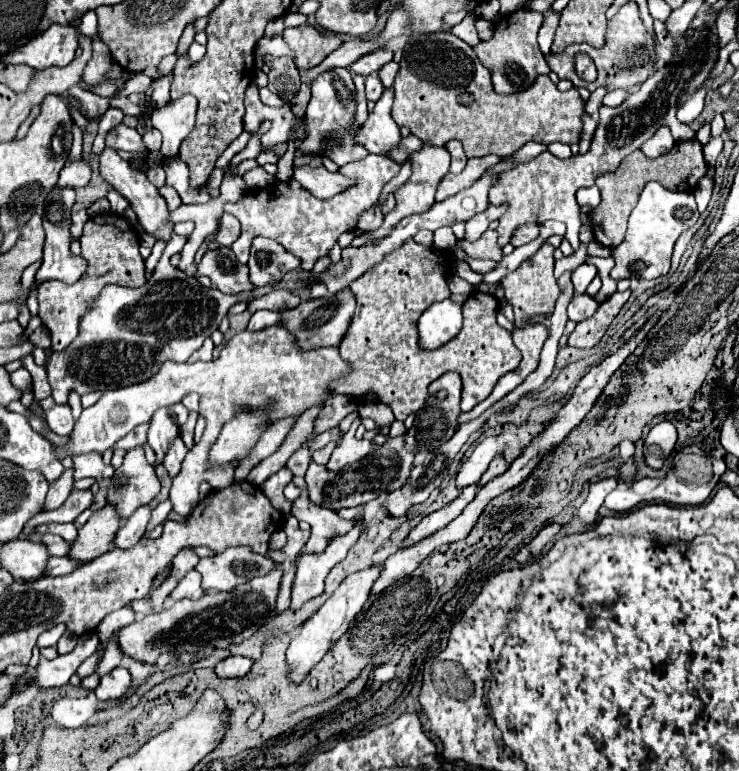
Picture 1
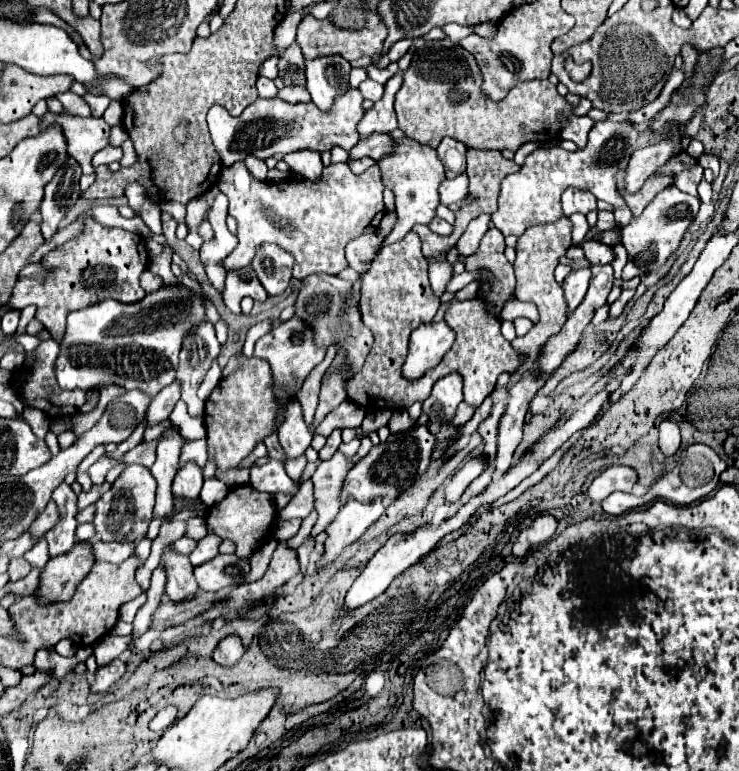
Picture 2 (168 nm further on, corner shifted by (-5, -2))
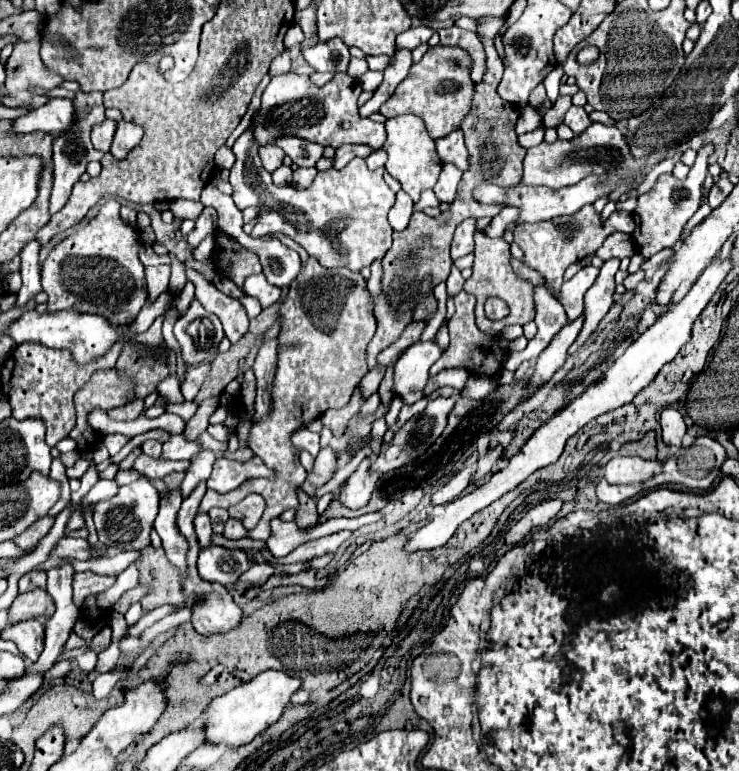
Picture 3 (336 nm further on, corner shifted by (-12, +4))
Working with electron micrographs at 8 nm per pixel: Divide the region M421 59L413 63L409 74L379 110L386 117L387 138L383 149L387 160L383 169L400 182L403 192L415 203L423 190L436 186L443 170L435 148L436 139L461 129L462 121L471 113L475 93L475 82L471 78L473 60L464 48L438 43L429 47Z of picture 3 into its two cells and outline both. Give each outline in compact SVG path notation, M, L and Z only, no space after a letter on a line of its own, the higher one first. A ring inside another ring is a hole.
M439 44L428 48L420 62L413 63L409 74L396 87L392 97L381 106L379 113L387 118L416 115L424 121L430 136L436 141L461 129L462 121L469 117L475 93L471 78L471 54L460 46Z
M416 115L387 118L385 130L387 138L383 149L387 153L387 160L383 169L385 173L400 182L403 192L416 203L420 200L423 190L433 189L436 186L440 172L443 170L443 162L438 157L435 141L426 129L424 121Z

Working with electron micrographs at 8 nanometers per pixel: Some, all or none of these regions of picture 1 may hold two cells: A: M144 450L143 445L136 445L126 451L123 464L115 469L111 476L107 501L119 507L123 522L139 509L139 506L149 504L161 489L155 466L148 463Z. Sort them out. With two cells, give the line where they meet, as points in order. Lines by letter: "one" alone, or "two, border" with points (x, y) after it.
A: one

